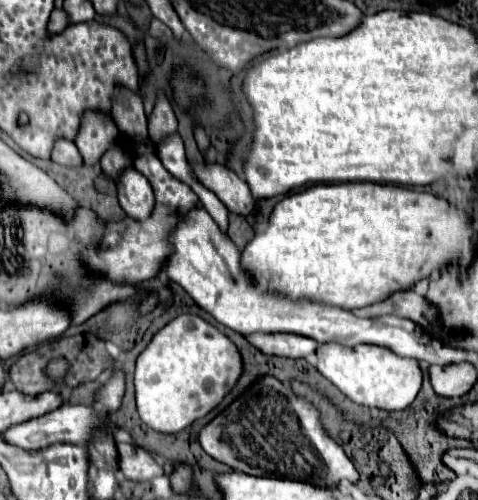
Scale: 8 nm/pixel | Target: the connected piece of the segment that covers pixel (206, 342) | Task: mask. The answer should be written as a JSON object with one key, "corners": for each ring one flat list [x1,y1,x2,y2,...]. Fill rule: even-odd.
{"corners":[[180,315,162,327,136,359,134,387,142,423,160,433,178,433,210,413,242,371,236,345,198,315]]}

